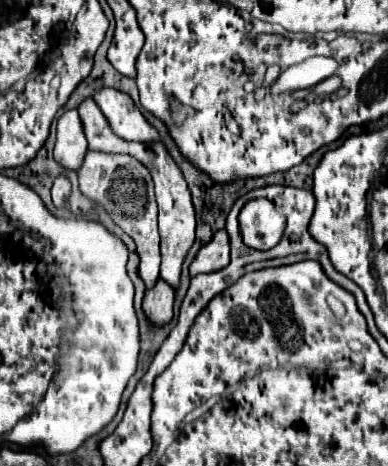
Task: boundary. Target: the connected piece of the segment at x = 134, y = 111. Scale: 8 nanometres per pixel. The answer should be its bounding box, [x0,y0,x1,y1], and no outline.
[92,88,158,142]

